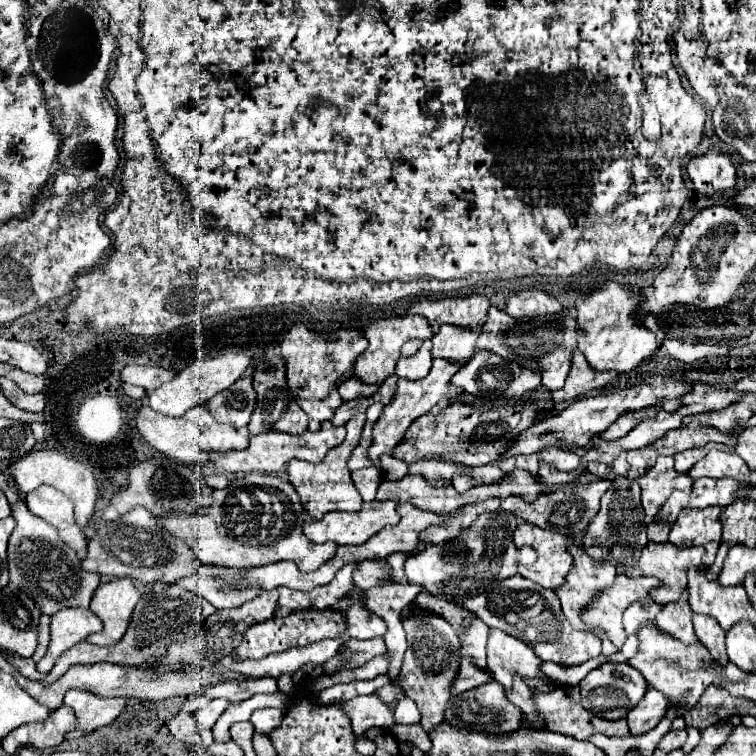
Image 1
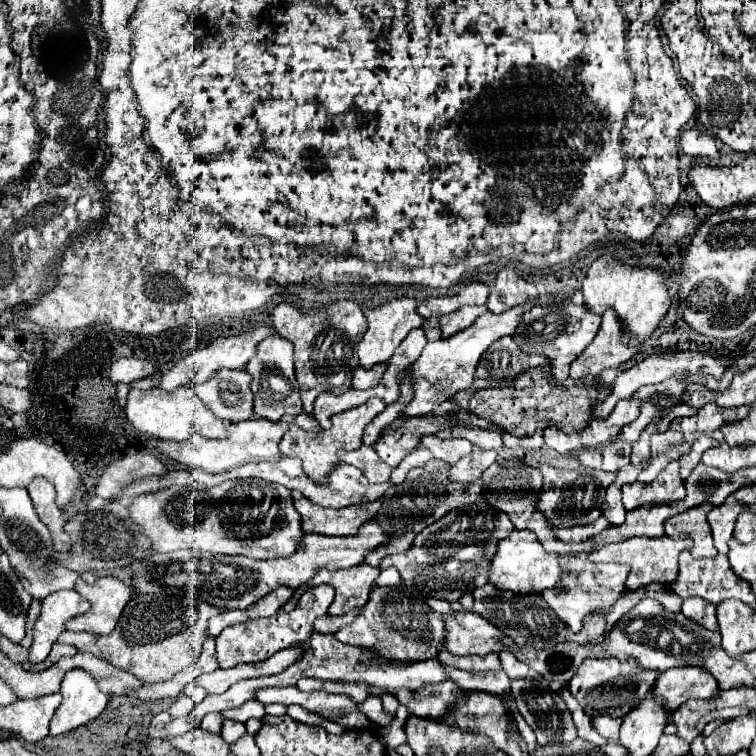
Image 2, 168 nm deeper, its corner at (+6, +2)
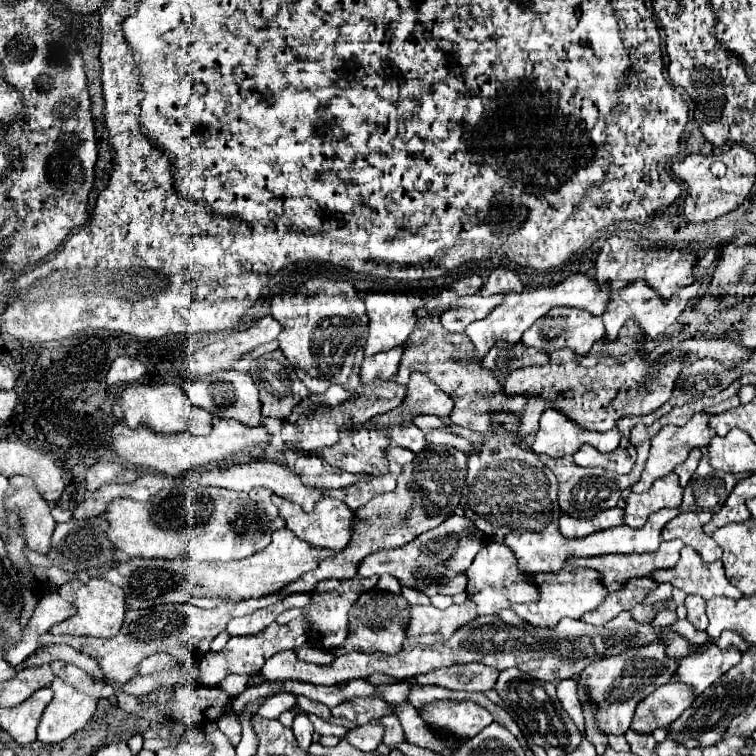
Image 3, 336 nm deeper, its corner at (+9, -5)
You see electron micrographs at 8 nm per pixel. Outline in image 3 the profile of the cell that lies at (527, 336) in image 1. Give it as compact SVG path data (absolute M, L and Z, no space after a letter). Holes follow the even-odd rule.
M555 308L551 310L551 314L539 318L535 326L531 326L523 334L521 342L529 348L537 348L543 352L571 348L575 354L587 354L599 338L603 338L603 320L599 316L593 316L585 310L575 310L575 308Z

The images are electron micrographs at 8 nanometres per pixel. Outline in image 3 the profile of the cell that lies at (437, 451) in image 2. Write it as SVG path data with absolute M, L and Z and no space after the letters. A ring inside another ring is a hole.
M407 424L407 426L391 426L389 428L389 436L391 436L391 442L395 446L403 446L415 454L423 452L429 442L423 438L423 432L415 426L415 424Z

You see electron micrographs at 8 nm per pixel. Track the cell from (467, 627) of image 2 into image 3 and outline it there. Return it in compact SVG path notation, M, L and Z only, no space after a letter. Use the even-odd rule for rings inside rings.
M467 600L461 606L449 606L447 610L437 610L435 606L411 606L411 626L409 636L433 634L443 640L451 638L455 630L477 618L475 602Z

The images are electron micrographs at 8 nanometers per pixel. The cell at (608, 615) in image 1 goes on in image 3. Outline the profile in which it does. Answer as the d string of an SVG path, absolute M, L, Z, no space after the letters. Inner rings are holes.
M563 566L559 572L547 572L547 574L537 574L535 580L539 582L541 588L541 598L531 604L519 604L513 606L513 610L529 624L539 626L539 628L555 628L561 618L581 618L587 610L597 608L605 598L609 596L609 590L603 582L601 572L597 570L587 570L587 568L577 568L577 566Z

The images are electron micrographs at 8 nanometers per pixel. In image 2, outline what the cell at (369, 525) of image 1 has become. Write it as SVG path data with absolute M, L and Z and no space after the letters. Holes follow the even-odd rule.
M292 491L292 501L296 511L302 515L302 531L320 535L338 535L338 537L356 535L360 525L370 521L380 509L380 501L358 503L354 507L342 507L342 509L318 507L298 491Z

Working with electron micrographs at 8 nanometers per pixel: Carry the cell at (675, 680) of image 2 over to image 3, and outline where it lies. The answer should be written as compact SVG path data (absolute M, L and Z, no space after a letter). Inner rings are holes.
M711 646L711 650L699 650L699 654L683 658L675 670L673 680L689 684L693 688L695 696L699 696L703 690L707 690L711 684L715 684L739 660L741 660L739 650L735 650L735 648L719 650L717 646Z

